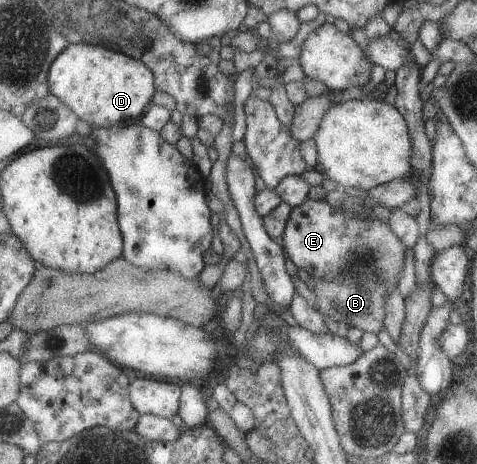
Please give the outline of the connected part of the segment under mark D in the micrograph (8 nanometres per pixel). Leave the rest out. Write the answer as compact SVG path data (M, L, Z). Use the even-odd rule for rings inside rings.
M70 44L51 65L50 89L91 127L139 121L157 91L153 69L127 53L101 45Z

